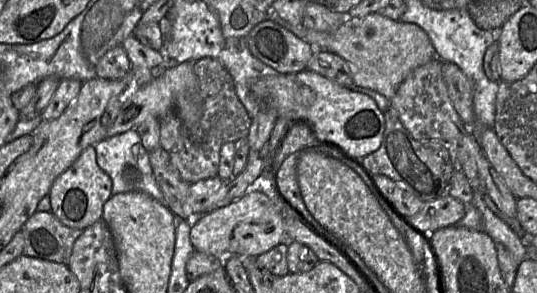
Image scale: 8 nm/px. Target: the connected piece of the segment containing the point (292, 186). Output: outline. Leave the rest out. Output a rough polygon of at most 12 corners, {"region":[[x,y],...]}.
{"region":[[299,152],[277,169],[274,184],[292,208],[318,233],[323,228],[303,201],[297,180]]}

